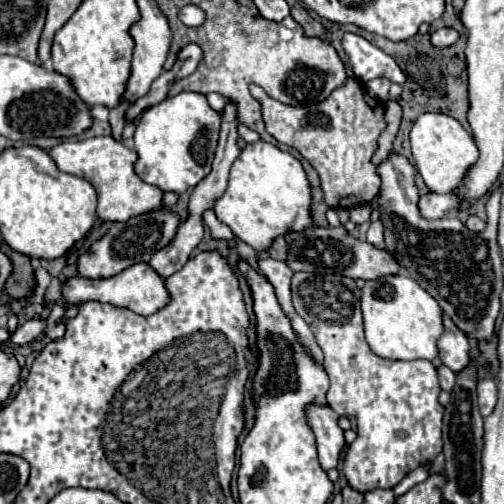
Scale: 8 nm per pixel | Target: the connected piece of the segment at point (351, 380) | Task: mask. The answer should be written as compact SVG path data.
M295 273L291 279L291 293L295 311L313 327L311 331L325 353L323 367L331 379L327 403L339 415L357 417L357 439L349 445L343 459L343 475L347 477L349 487L359 493L395 487L409 471L425 461L433 461L443 449L443 407L437 401L441 393L437 383L437 369L429 361L391 361L371 353L363 337L363 319L359 307L361 291L355 287L351 277L335 273Z

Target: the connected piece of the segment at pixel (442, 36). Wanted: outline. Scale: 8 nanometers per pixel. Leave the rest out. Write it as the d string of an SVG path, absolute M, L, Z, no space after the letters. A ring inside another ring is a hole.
M437 29L431 33L431 43L433 47L451 47L459 39L459 33L455 29Z

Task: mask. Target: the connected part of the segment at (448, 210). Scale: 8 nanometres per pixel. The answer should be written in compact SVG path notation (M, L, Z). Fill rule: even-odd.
M427 193L419 201L419 209L425 219L441 219L453 215L459 211L459 207L461 207L461 199L457 193L447 193L447 195Z

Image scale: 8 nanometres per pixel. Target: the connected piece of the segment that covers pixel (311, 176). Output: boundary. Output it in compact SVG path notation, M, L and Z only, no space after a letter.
M283 145L283 151L290 152L293 154L303 165L303 168L307 174L309 183L311 187L319 187L320 186L320 178L317 174L317 172L311 167L311 165L300 155L300 153L291 147L288 147L286 145Z

